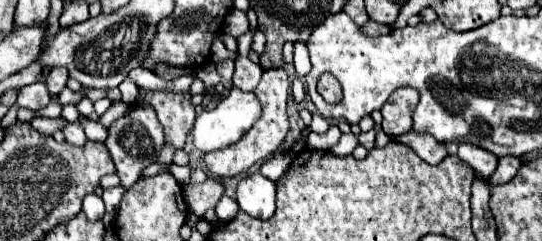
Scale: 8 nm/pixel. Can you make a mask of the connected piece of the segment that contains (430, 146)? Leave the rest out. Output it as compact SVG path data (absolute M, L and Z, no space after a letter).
M410 131L410 133L400 135L398 141L412 147L426 163L438 163L448 155L446 147L440 143L434 143L434 139L430 139L430 135L414 135Z

